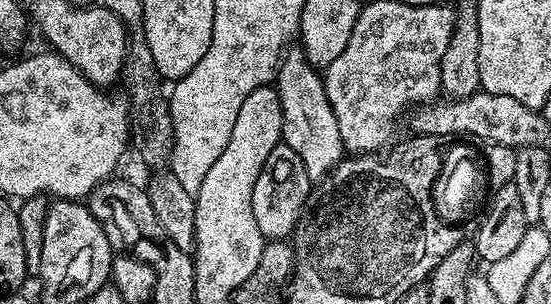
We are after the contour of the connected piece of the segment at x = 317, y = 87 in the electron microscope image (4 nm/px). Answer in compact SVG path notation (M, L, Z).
M294 49L283 57L276 75L282 109L282 142L300 156L310 179L318 180L325 174L329 175L342 161L344 147L340 140L340 128L336 124L336 112L332 112L332 104L326 95L323 75L301 49Z

